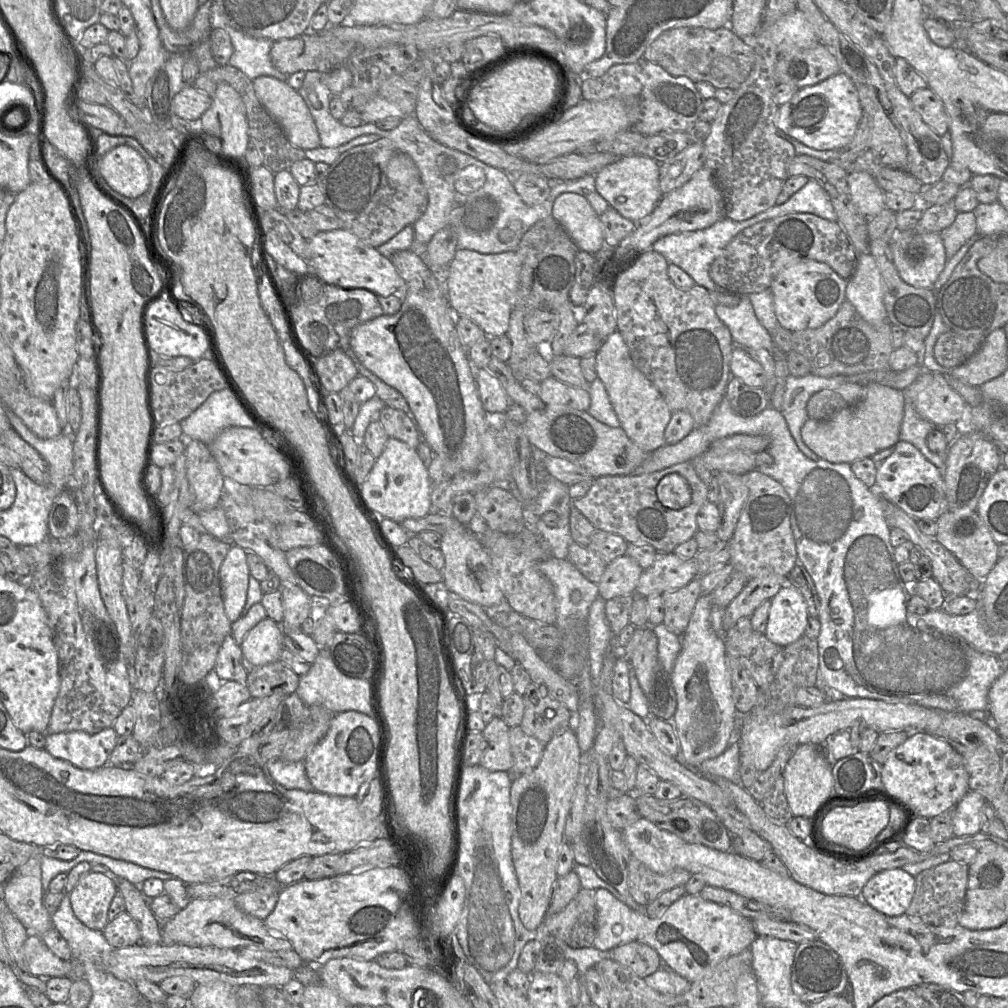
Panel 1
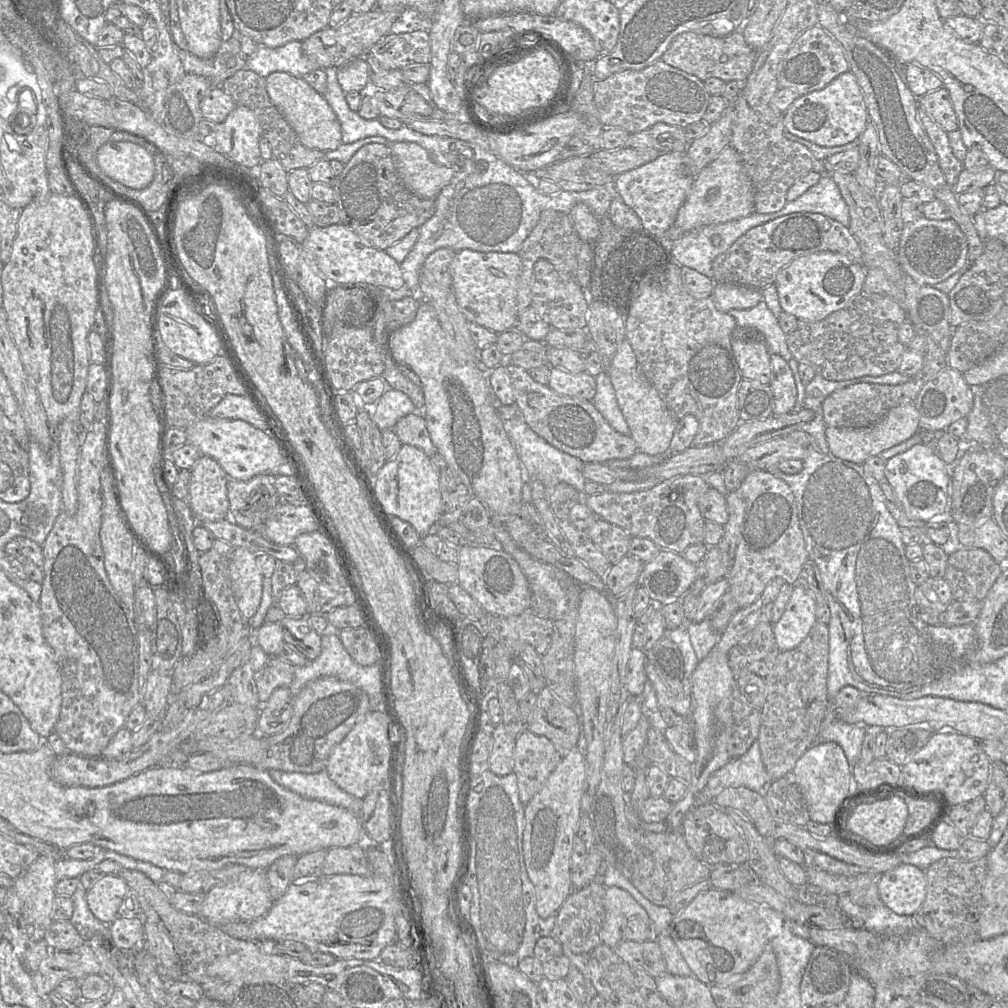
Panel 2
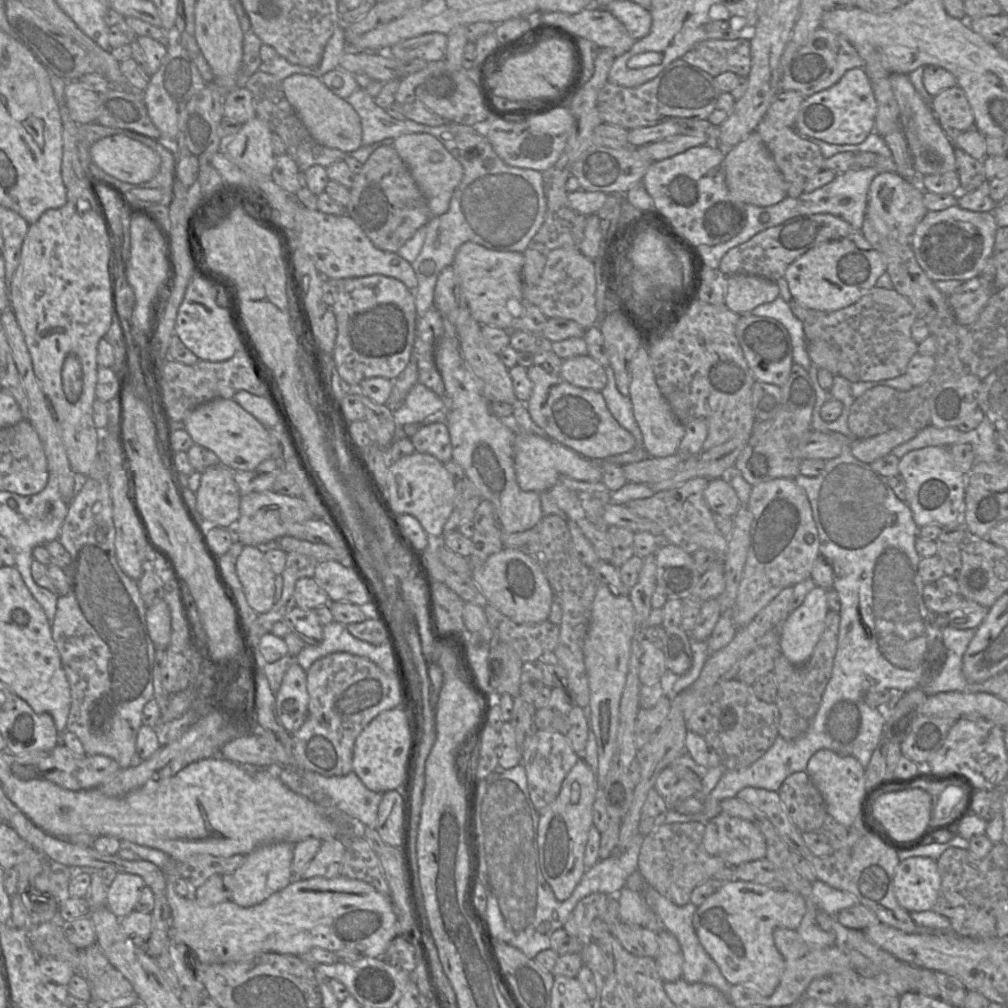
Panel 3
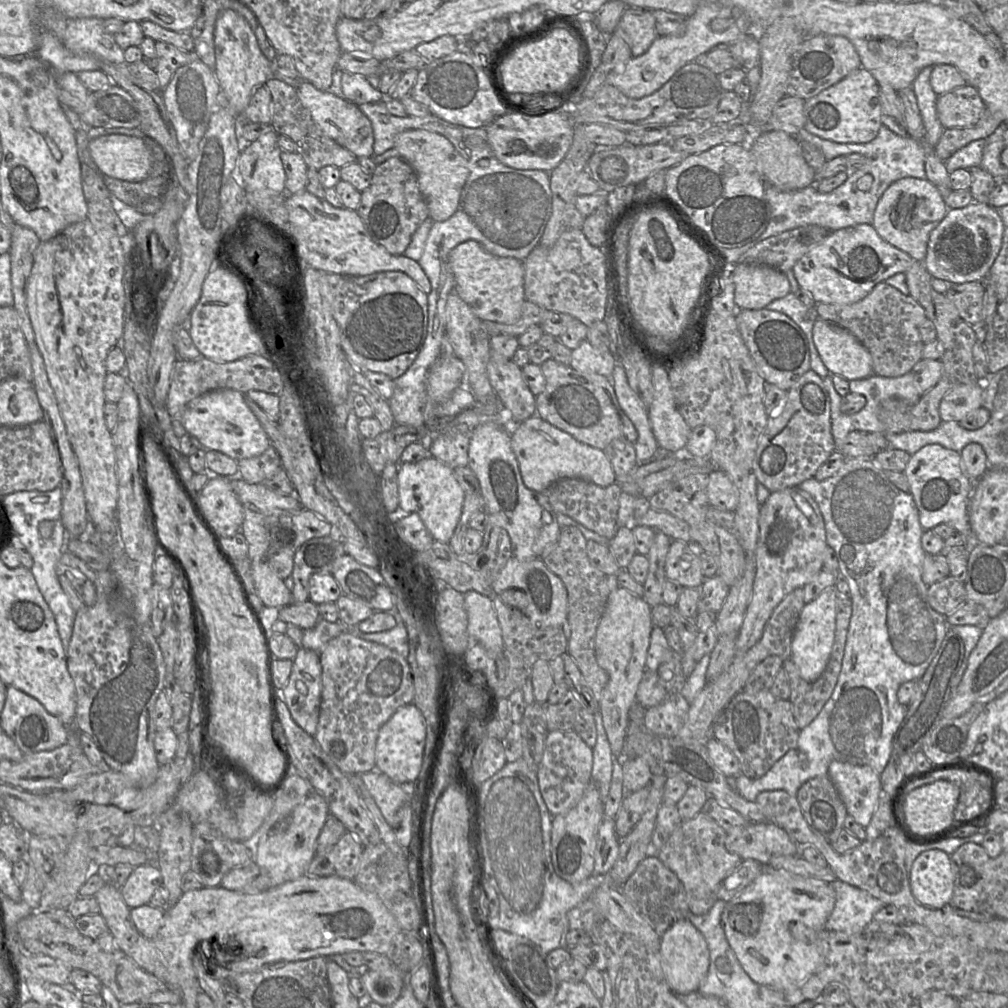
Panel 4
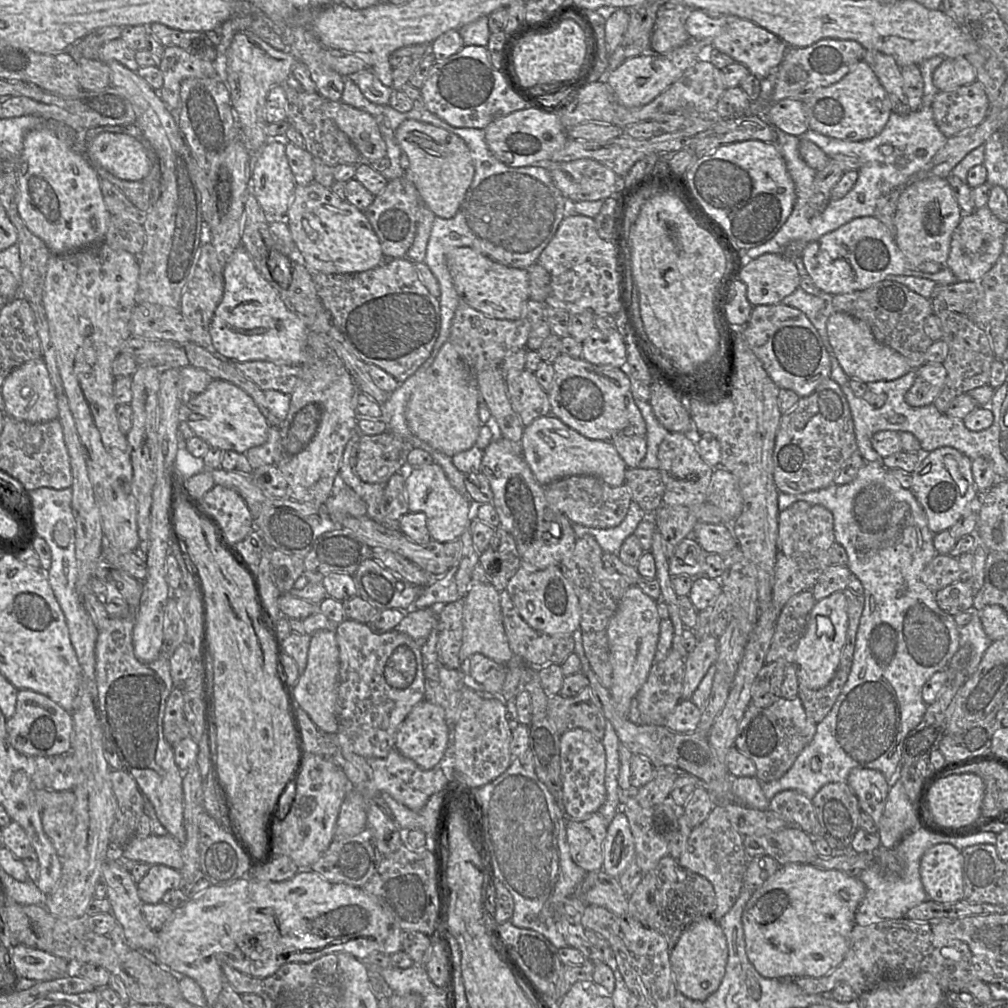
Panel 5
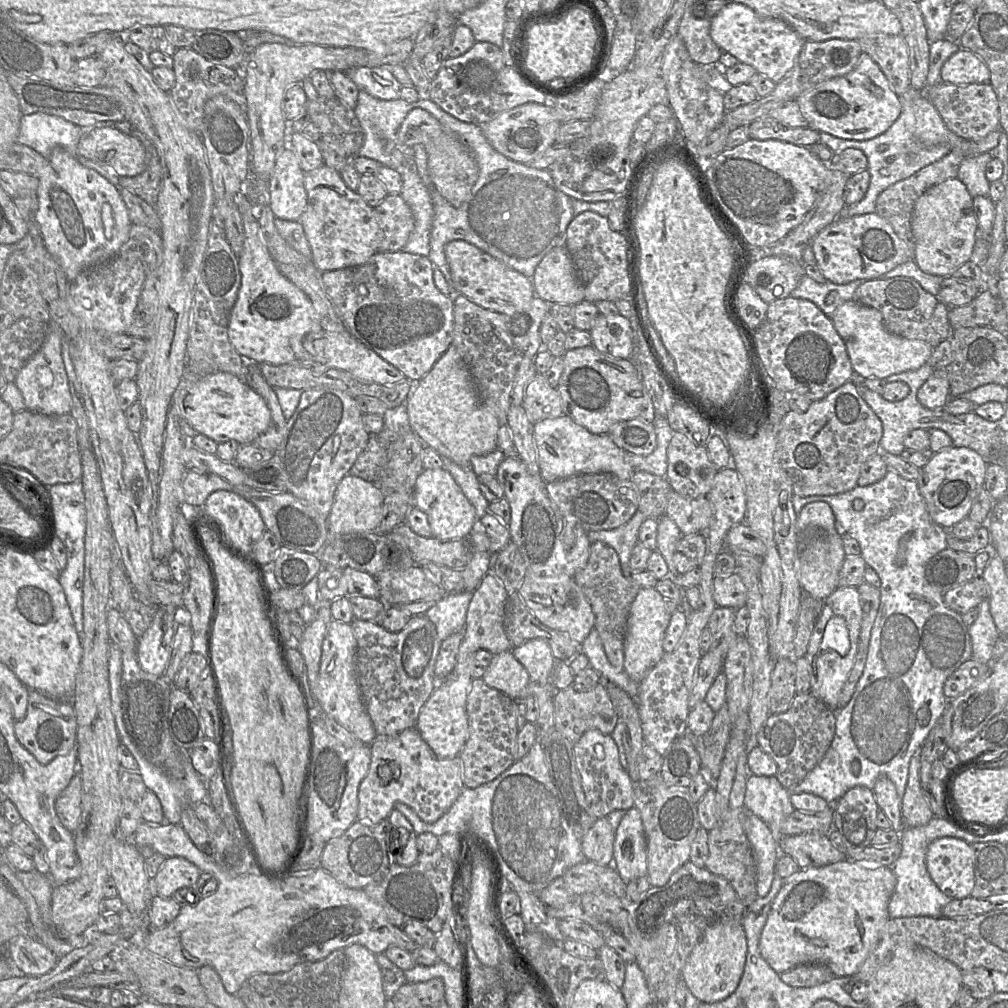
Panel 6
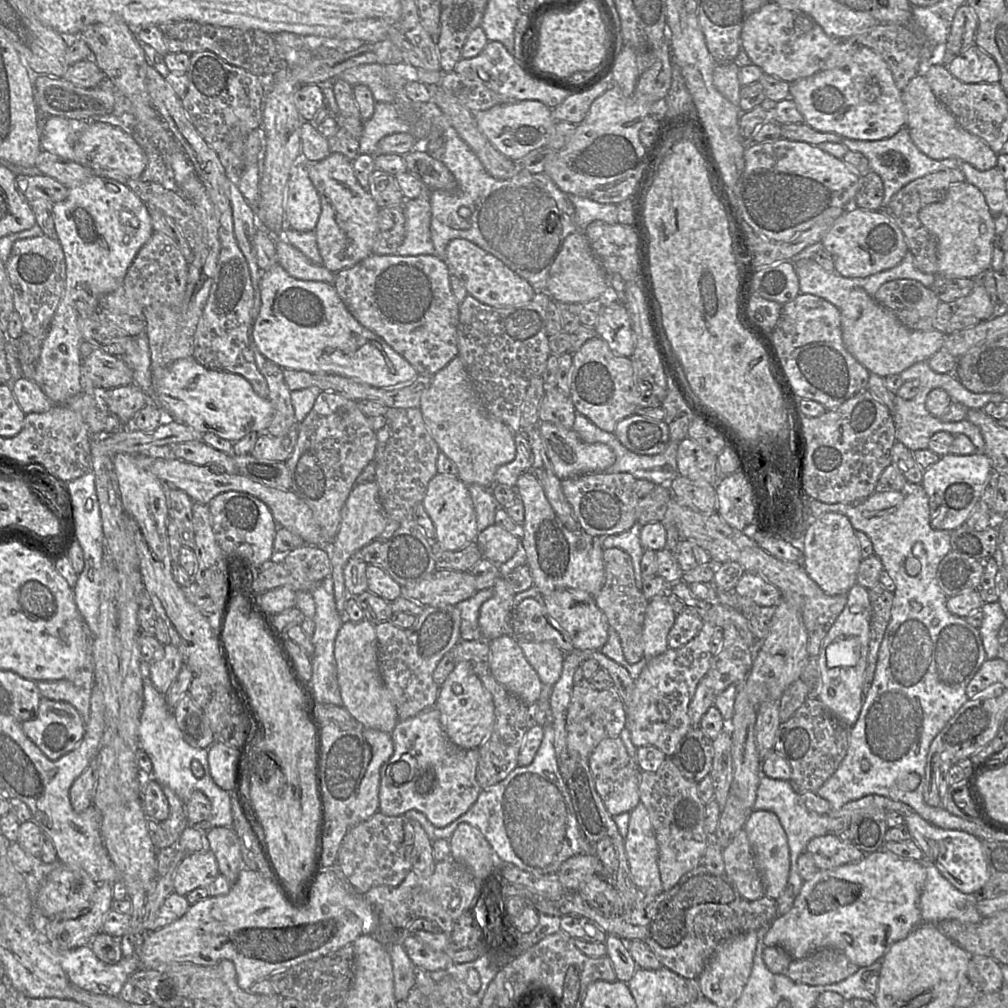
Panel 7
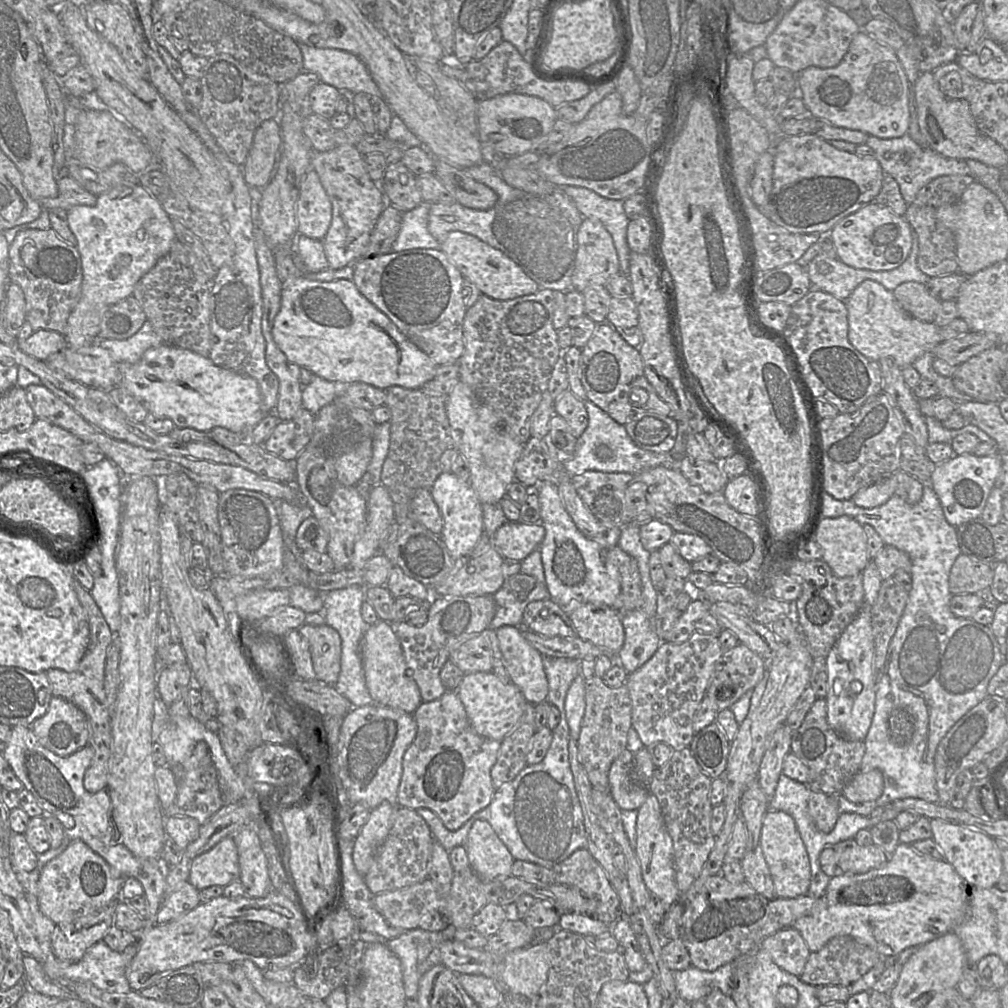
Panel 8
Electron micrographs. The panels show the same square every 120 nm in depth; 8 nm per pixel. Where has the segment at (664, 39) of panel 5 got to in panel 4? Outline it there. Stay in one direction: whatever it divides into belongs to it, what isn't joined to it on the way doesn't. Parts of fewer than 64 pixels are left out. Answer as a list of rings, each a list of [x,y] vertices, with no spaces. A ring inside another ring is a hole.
[[[626,8],[613,33],[620,34],[631,49],[632,57],[646,52],[658,37],[653,11],[646,8]]]

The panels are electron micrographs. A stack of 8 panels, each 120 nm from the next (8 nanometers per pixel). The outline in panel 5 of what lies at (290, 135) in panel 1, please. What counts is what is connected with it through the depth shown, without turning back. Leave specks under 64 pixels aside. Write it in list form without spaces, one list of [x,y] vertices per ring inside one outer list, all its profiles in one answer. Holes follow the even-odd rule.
[[[325,100],[322,111],[349,137],[363,157],[376,160],[386,156],[386,143],[372,115],[341,100]]]

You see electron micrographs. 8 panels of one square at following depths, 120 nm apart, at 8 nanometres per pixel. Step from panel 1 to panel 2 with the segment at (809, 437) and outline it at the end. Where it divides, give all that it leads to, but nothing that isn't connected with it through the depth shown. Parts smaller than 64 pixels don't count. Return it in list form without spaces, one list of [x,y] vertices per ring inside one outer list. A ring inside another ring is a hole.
[[[914,403],[904,404],[890,409],[878,422],[858,428],[826,427],[825,437],[829,452],[842,460],[863,464],[868,458],[878,456],[883,451],[909,439],[918,431],[919,412]]]

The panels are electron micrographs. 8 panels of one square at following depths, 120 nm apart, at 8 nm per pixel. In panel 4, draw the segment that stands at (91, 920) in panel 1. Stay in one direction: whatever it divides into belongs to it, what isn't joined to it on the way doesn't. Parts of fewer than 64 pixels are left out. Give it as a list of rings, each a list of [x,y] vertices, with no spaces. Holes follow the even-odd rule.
[[[150,862],[135,867],[120,890],[127,906],[133,909],[147,905],[160,886],[162,886],[161,871],[154,862]]]

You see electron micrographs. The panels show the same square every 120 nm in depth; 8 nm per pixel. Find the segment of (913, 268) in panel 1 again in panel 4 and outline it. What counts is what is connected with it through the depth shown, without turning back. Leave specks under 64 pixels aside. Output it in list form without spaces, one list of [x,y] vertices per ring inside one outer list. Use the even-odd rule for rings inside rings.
[[[973,202],[964,208],[949,209],[943,220],[929,235],[923,265],[933,278],[946,280],[953,284],[983,281],[1001,250],[1004,229],[1005,226],[998,210],[988,204]]]

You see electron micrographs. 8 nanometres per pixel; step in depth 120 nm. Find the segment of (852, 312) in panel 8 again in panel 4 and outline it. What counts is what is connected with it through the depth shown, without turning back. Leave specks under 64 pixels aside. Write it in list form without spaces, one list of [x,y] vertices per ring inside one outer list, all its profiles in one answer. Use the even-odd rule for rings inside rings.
[[[817,319],[811,340],[831,375],[849,381],[874,375],[869,351],[848,330]]]

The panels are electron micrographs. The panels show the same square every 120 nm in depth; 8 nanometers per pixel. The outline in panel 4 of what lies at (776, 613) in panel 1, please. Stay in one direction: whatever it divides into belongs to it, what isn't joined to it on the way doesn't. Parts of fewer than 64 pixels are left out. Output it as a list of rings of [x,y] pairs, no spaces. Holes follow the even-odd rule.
[[[829,588],[803,607],[794,631],[790,659],[805,681],[816,681],[825,670],[834,643],[835,629],[836,593]]]

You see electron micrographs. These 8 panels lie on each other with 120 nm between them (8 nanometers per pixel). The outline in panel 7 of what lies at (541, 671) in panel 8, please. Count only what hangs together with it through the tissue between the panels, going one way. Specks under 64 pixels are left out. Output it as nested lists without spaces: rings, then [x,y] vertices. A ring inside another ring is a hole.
[[[505,634],[489,641],[489,672],[526,704],[537,703],[543,683],[526,659],[519,641]]]

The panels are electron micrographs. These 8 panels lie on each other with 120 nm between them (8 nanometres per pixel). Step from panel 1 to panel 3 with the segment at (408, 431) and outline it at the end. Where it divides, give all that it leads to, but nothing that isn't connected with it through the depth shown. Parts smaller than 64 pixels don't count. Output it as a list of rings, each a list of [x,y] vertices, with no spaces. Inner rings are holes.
[[[444,421],[421,427],[411,438],[415,450],[434,456],[442,463],[452,460],[452,444]]]

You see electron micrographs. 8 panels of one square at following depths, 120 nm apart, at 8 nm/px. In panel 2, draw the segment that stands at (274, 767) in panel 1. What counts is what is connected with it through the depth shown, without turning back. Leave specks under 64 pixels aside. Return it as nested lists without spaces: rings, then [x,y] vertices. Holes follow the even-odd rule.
[[[272,769],[268,772],[276,783],[304,798],[336,805],[358,817],[360,815],[362,799],[338,787],[325,770],[318,773],[302,773]]]

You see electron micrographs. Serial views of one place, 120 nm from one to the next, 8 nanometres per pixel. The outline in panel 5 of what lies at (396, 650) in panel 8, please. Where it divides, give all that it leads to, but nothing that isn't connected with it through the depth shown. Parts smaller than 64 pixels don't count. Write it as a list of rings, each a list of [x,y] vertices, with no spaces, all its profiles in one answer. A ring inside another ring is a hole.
[[[320,630],[315,632],[309,644],[307,665],[296,684],[291,687],[293,700],[303,709],[321,731],[335,734],[338,728],[337,690],[339,677],[339,648],[336,632]]]

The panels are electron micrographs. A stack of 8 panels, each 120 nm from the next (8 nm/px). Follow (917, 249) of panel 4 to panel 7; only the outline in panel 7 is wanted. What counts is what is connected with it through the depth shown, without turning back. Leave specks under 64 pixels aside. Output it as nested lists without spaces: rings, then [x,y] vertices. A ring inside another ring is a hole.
[[[968,182],[953,184],[941,201],[921,209],[918,217],[937,240],[937,276],[975,279],[991,269],[998,241],[995,215],[976,186]]]

